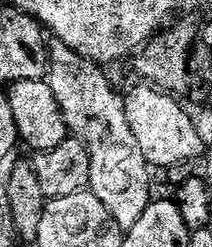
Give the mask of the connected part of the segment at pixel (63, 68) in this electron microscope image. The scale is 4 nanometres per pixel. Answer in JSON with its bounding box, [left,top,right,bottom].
[46,38,150,230]

